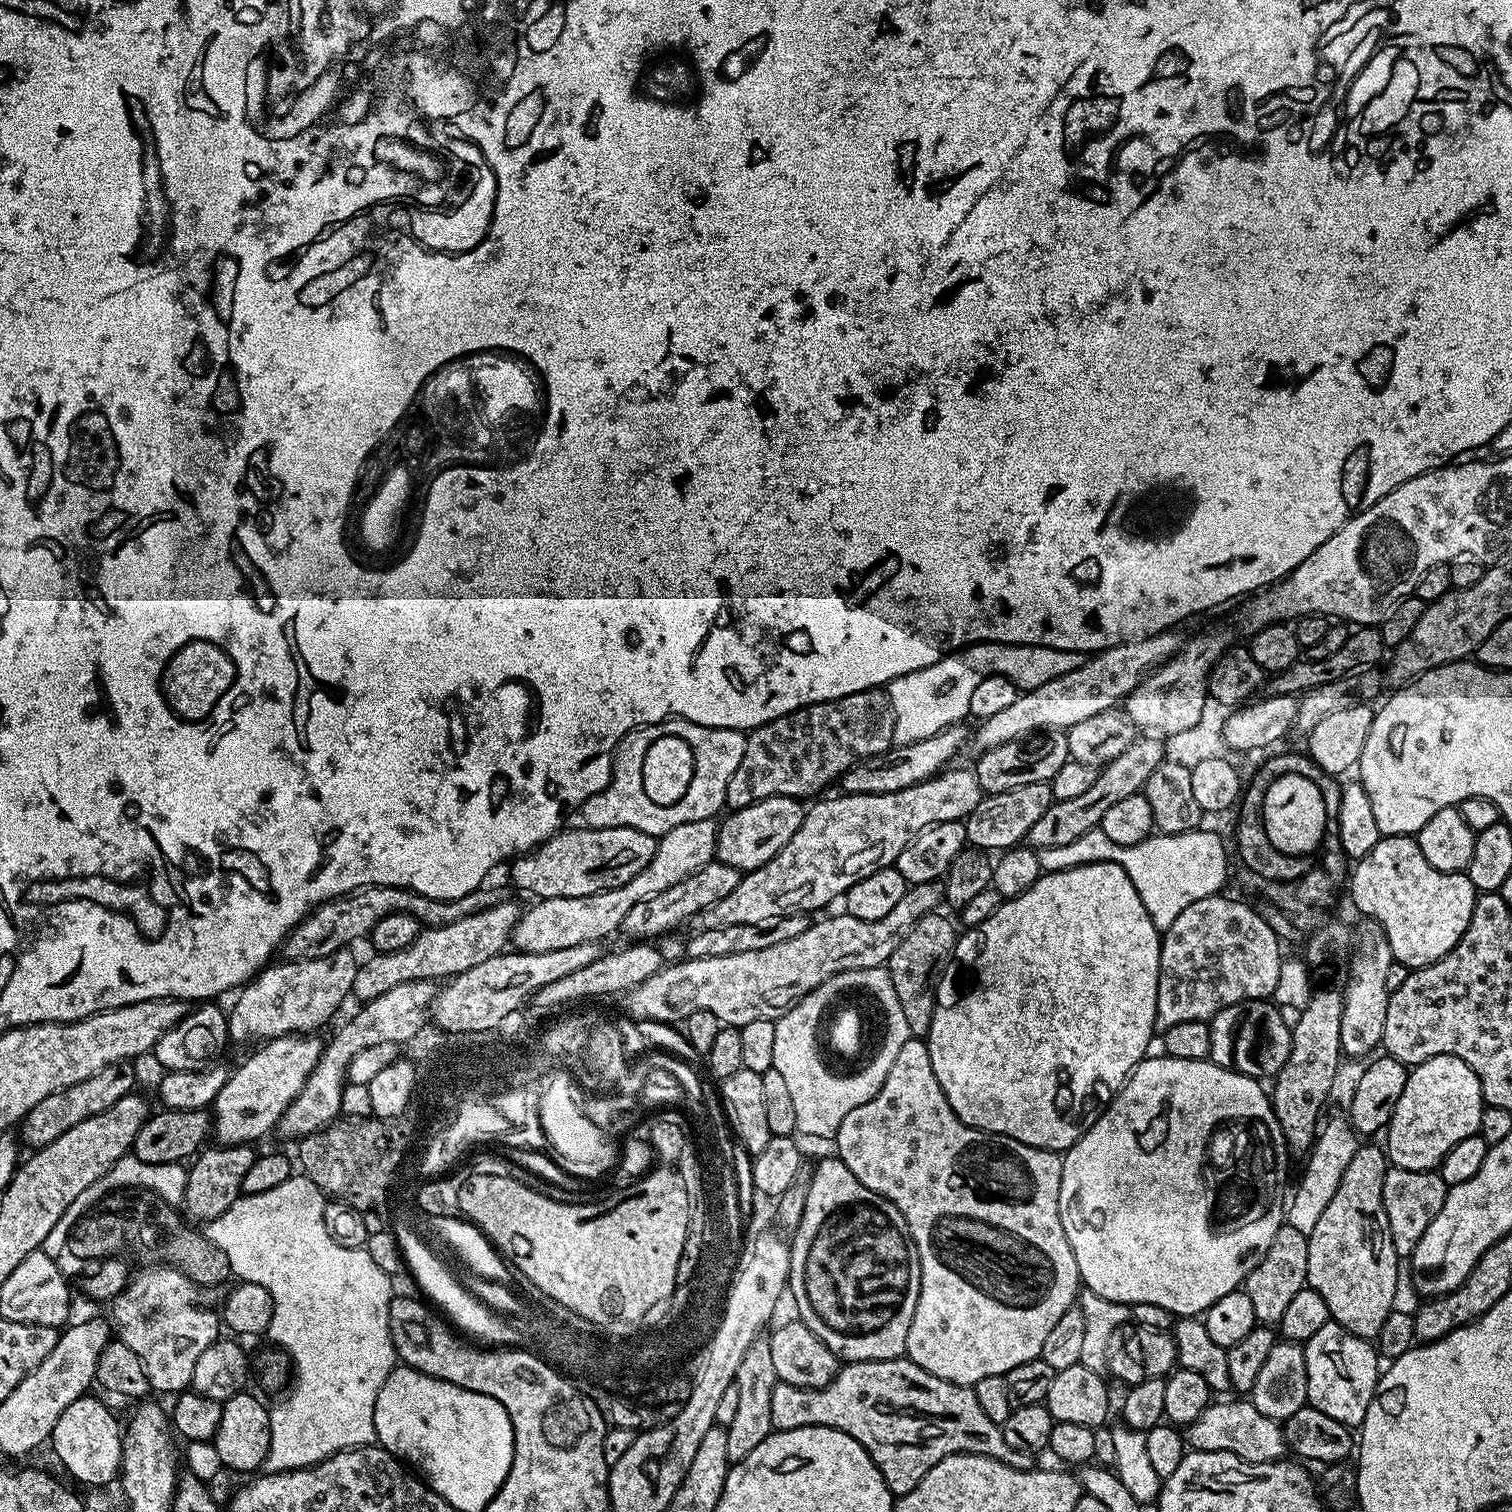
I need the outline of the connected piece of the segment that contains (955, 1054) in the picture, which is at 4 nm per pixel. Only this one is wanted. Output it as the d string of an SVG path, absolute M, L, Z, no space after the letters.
M1094 862L1093 864L1083 864L1082 866L1067 868L1061 872L1045 872L1036 879L1034 886L1030 886L1030 890L1005 899L998 906L998 910L994 910L994 914L990 914L990 918L986 918L986 922L982 922L977 928L967 929L957 939L956 949L952 952L951 961L940 974L936 986L934 1018L930 1022L930 1030L926 1037L928 1053L930 1054L930 1066L934 1066L934 1078L938 1078L938 1086L942 1086L942 1094L946 1094L946 1098L950 1102L954 1114L958 1114L958 1118L962 1122L969 1124L971 1128L981 1128L984 1132L993 1132L999 1136L1009 1136L1026 1146L1034 1146L1035 1148L1061 1154L1072 1148L1074 1142L1078 1142L1078 1138L1082 1138L1082 1134L1086 1134L1086 1130L1090 1130L1090 1126L1094 1126L1097 1118L1108 1109L1108 1105L1112 1103L1112 1097L1124 1087L1124 1081L1132 1075L1132 1071L1136 1069L1137 1064L1149 1055L1150 1049L1148 1049L1148 1043L1152 1040L1152 1032L1155 1033L1157 1031L1156 1003L1158 1002L1161 939L1161 929L1156 928L1150 918L1150 914L1146 914L1146 906L1142 906L1142 898L1138 898L1138 890L1134 890L1134 882L1130 882L1130 874L1126 874L1126 870L1122 870L1122 866L1118 866L1114 862Z

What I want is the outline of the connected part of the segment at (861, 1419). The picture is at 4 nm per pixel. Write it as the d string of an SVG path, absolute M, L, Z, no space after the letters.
M907 1358L898 1360L857 1360L848 1362L824 1388L799 1388L777 1383L770 1394L770 1418L773 1429L785 1432L802 1426L826 1426L850 1434L868 1451L878 1466L893 1497L904 1496L939 1460L957 1454L989 1456L1012 1468L1031 1469L1031 1455L1016 1452L1006 1446L1001 1425L990 1422L971 1387L951 1384L918 1366Z

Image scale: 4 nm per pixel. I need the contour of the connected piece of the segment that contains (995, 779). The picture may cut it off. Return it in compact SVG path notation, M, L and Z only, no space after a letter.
M1047 728L1041 732L1032 732L1029 736L1014 738L1014 742L1002 742L1002 746L980 752L977 757L974 771L978 786L982 786L989 796L1002 794L1002 790L1014 790L1017 786L1030 786L1030 782L1047 784L1070 758L1068 733L1062 728Z

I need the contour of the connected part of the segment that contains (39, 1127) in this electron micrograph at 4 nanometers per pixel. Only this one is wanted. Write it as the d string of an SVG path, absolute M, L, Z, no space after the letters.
M131 1060L110 1062L110 1066L98 1070L98 1074L90 1074L90 1078L74 1086L50 1094L50 1098L42 1098L42 1102L38 1102L38 1106L31 1108L19 1125L18 1132L22 1140L24 1135L23 1143L25 1145L28 1143L29 1149L32 1150L44 1148L50 1142L54 1142L54 1138L62 1138L66 1130L74 1130L78 1122L86 1122L86 1118L94 1118L94 1114L102 1114L102 1110L110 1110L110 1106L114 1106L118 1098L133 1095L136 1066Z

